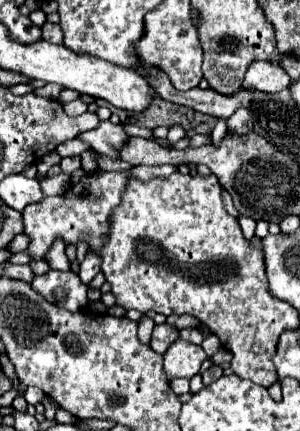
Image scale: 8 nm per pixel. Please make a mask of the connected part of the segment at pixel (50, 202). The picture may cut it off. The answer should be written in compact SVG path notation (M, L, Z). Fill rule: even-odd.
M165 164L165 166L135 166L129 172L101 172L99 176L87 174L87 176L81 178L79 184L71 186L65 194L47 196L37 204L27 206L25 212L23 212L23 222L25 222L25 234L31 238L31 244L29 244L31 260L45 258L45 254L49 252L55 238L63 238L67 244L69 242L77 244L79 238L85 238L87 244L89 244L89 252L80 264L78 275L83 283L89 284L91 278L95 278L101 272L99 270L101 258L99 258L97 250L107 238L109 214L121 202L121 192L125 190L129 176L135 176L139 180L149 180L153 176L169 176L173 172L177 172L177 168L171 166L171 164Z

